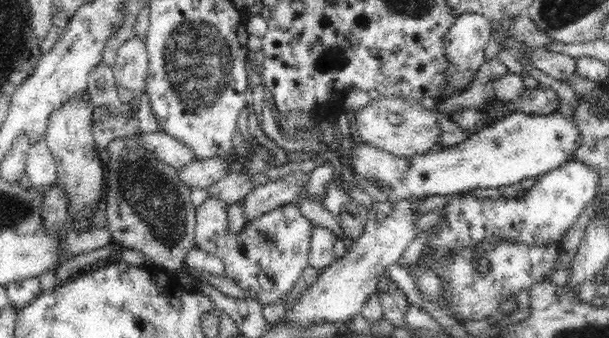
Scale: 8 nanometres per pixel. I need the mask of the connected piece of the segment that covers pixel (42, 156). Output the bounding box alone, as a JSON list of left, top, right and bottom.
[26,141,57,189]

